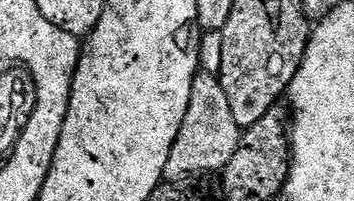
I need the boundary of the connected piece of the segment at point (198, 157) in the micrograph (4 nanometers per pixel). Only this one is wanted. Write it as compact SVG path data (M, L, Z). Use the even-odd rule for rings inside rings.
M198 72L191 84L187 116L183 116L183 124L179 128L179 136L175 136L171 156L167 156L164 181L188 183L196 174L216 175L225 169L231 156L235 156L235 148L239 148L243 130L235 124L235 116L231 116L227 92L223 92L223 84L216 73L205 73Z

